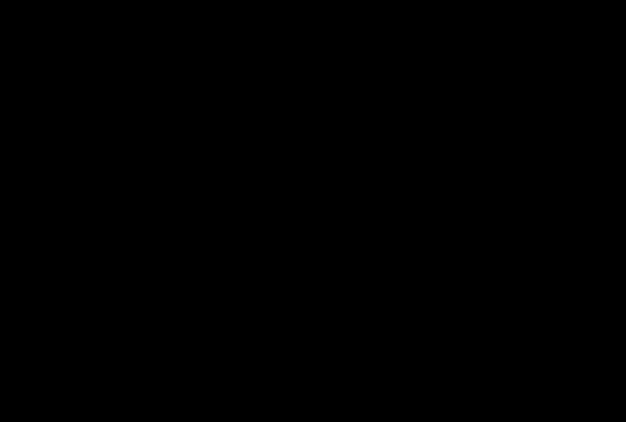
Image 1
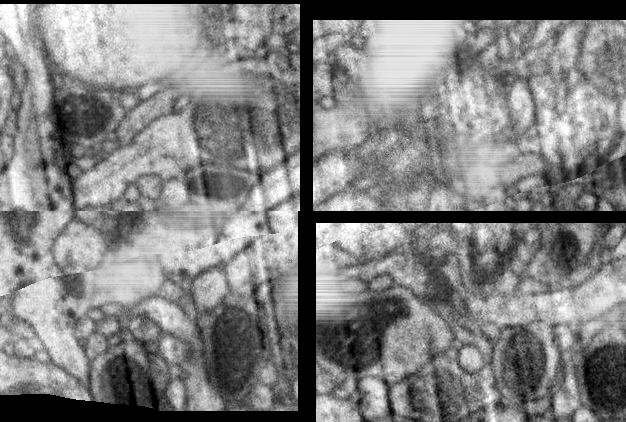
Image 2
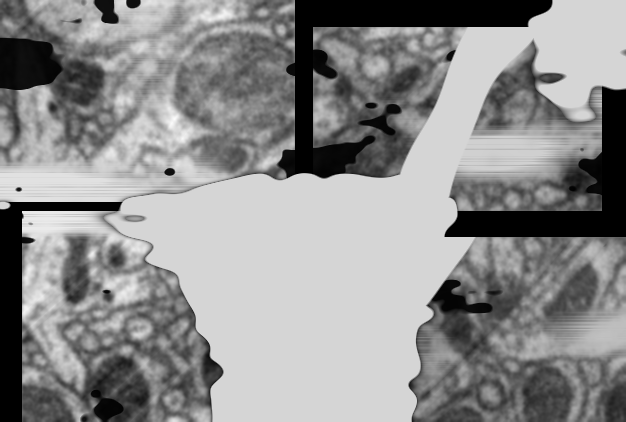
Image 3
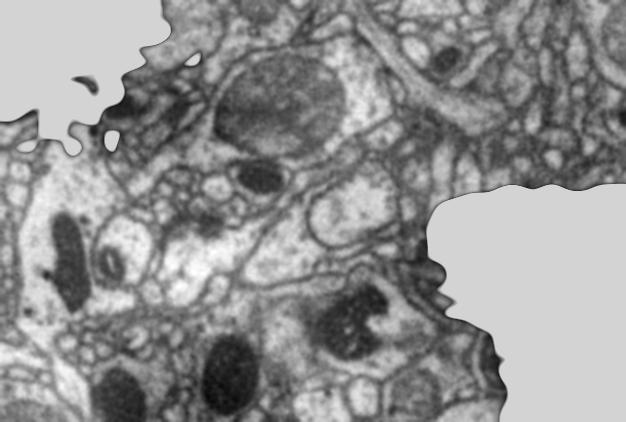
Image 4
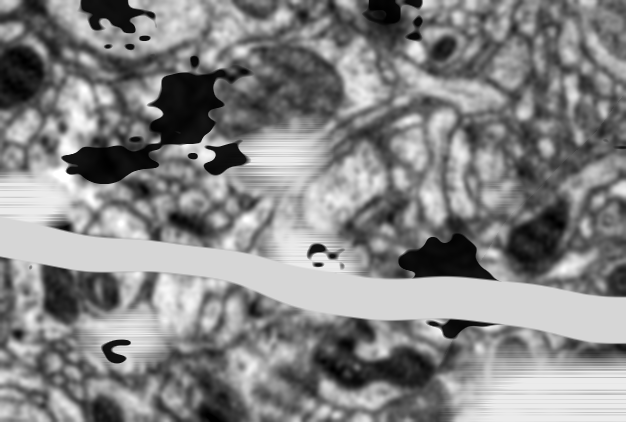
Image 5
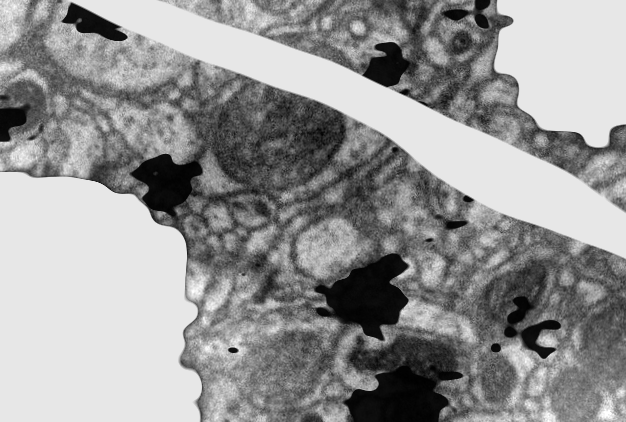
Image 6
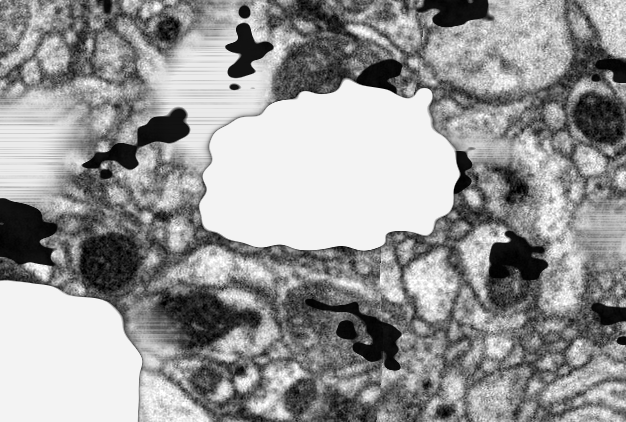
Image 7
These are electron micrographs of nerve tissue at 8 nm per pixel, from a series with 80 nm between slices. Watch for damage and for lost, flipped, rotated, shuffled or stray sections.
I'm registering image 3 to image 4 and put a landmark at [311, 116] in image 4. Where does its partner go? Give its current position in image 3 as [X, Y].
[273, 94]

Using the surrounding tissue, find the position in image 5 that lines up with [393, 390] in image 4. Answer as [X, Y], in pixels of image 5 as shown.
[382, 419]

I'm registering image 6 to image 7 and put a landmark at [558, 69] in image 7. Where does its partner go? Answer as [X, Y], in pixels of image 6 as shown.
[58, 63]

